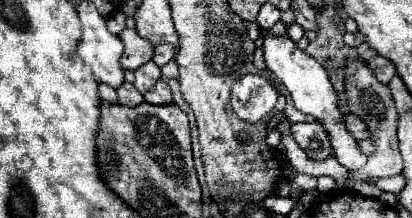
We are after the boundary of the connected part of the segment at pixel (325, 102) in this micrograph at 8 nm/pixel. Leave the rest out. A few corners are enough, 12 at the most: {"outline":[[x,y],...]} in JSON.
{"outline":[[264,36],[268,70],[314,116],[346,170],[368,156],[344,124],[326,70],[292,40]]}

